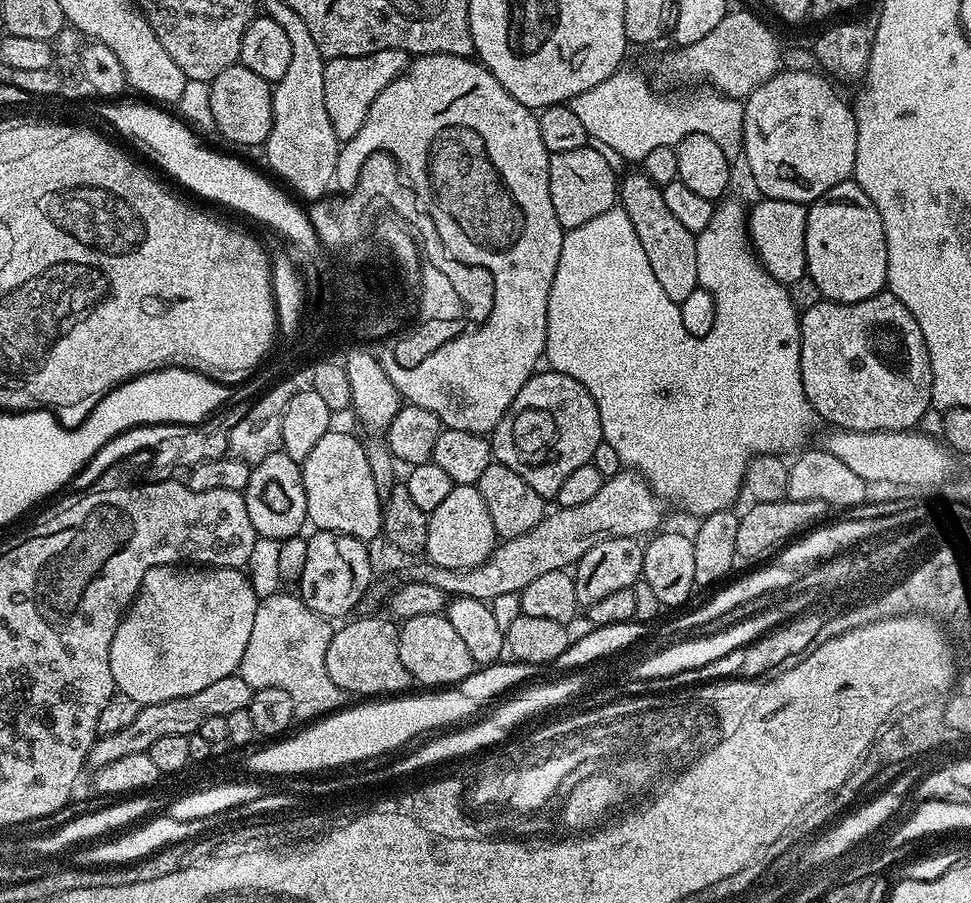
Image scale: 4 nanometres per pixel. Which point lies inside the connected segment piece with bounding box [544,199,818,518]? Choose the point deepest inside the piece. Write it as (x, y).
(610, 326)

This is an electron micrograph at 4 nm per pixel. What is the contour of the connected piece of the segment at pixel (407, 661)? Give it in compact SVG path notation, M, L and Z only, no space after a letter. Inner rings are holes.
M422 614L418 618L410 618L399 625L398 654L402 658L402 666L412 675L413 681L420 686L460 686L464 679L474 671L470 658L470 650L462 643L462 637L450 626L447 615Z

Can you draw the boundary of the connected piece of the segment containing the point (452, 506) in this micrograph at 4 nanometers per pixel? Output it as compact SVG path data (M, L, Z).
M474 484L453 486L444 501L428 513L424 552L433 564L454 570L473 568L492 557L497 543L494 522L490 522L490 510L486 510L486 501Z

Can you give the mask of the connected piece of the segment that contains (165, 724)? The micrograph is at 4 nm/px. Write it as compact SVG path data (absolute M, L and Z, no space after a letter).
M233 674L226 678L218 678L218 682L206 686L206 690L198 690L198 694L143 705L138 718L134 718L134 722L130 722L130 726L126 726L126 730L118 730L118 734L100 736L97 739L96 743L92 745L92 752L88 755L88 764L93 769L97 769L110 762L116 762L118 758L126 758L126 754L147 752L150 746L154 746L154 742L158 742L158 738L166 738L169 734L188 737L193 732L199 732L202 722L206 722L206 718L229 716L234 714L234 710L247 708L253 691L254 689L239 674Z

